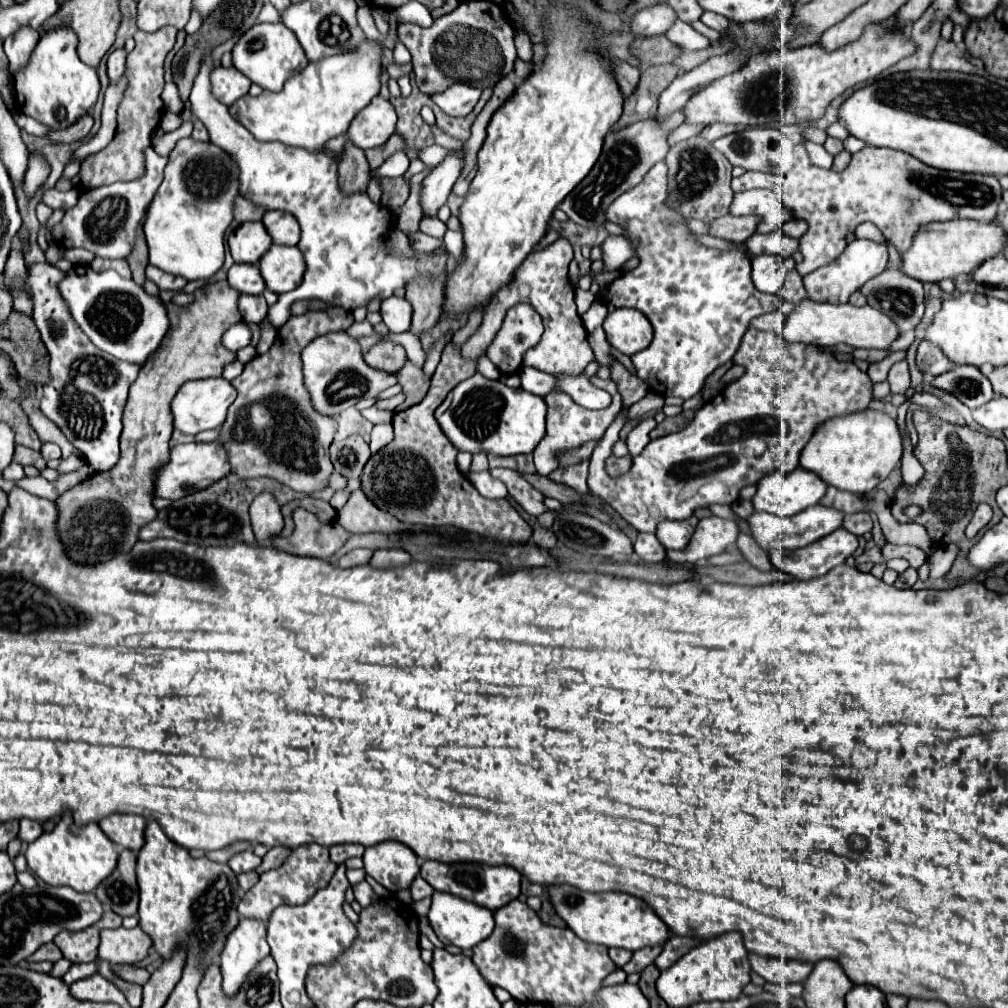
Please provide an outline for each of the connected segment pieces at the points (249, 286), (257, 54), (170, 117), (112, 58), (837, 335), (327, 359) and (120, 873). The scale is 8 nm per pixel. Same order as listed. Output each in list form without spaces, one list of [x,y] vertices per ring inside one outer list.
[[[234,264],[228,270],[228,284],[240,294],[250,294],[250,296],[258,296],[266,288],[258,272],[258,266],[250,266],[250,264]]]
[[[282,22],[276,24],[254,24],[234,46],[232,50],[234,66],[246,74],[254,84],[266,90],[280,90],[288,78],[298,74],[308,66],[304,50],[296,34],[286,28]]]
[[[166,111],[161,120],[160,120],[160,127],[165,132],[171,132],[179,128],[182,124],[181,112],[178,114],[174,114],[171,112]]]
[[[118,48],[118,50],[114,50],[114,52],[108,56],[108,78],[110,78],[110,82],[116,84],[116,82],[124,76],[126,56],[128,56],[128,52],[126,52],[124,48]]]
[[[810,298],[794,306],[780,334],[788,342],[802,342],[802,344],[816,344],[816,346],[850,344],[854,348],[880,348],[880,350],[888,350],[888,346],[898,338],[896,324],[892,324],[888,316],[880,314],[872,306],[858,308],[858,306],[852,306],[850,302],[848,304],[826,304],[826,302],[814,302]]]
[[[330,332],[318,336],[302,350],[304,384],[312,396],[314,408],[324,416],[336,416],[354,406],[360,398],[374,398],[378,392],[396,384],[396,378],[384,370],[370,368],[362,360],[362,350],[346,332]]]
[[[122,850],[116,870],[96,890],[98,900],[106,910],[118,916],[138,914],[138,884],[136,884],[136,852]]]

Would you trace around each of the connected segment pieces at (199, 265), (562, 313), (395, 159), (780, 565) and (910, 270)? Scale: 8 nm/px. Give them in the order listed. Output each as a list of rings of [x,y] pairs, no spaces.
[[[182,138],[168,158],[164,182],[150,202],[144,224],[144,234],[150,248],[150,264],[186,280],[210,280],[224,264],[224,232],[232,222],[232,200],[236,194],[236,164],[228,160],[228,154],[222,152],[222,148],[216,148],[212,142],[202,144],[192,138]]]
[[[558,238],[556,242],[552,242],[550,246],[542,248],[542,250],[534,250],[524,262],[522,266],[516,270],[516,276],[512,280],[512,284],[508,284],[506,288],[502,288],[492,302],[484,308],[484,320],[480,324],[480,328],[470,336],[470,340],[462,346],[464,358],[480,358],[482,354],[486,354],[488,346],[492,344],[494,336],[498,334],[502,320],[508,312],[508,308],[512,308],[516,302],[532,302],[532,306],[540,312],[546,330],[542,334],[540,344],[536,344],[534,348],[530,348],[524,354],[522,364],[524,366],[532,366],[536,370],[544,370],[552,376],[578,376],[584,372],[584,368],[588,366],[588,362],[594,360],[592,348],[588,344],[588,332],[582,324],[582,318],[576,312],[576,302],[574,302],[574,286],[568,278],[568,264],[572,260],[572,246],[566,238]]]
[[[396,152],[396,154],[392,154],[380,168],[376,168],[374,170],[374,174],[378,174],[380,178],[396,178],[396,176],[404,176],[404,172],[408,170],[408,164],[410,164],[410,160],[408,160],[408,156],[404,154],[404,152]]]
[[[838,528],[816,544],[808,544],[792,552],[770,552],[770,560],[778,570],[794,576],[796,580],[810,580],[820,578],[832,568],[844,564],[846,558],[856,552],[856,548],[858,538],[852,532]]]
[[[950,220],[950,222],[930,222],[920,226],[912,240],[912,246],[902,252],[902,272],[920,282],[940,282],[944,278],[956,278],[960,274],[974,272],[988,256],[1002,250],[1006,242],[1006,232],[990,222],[982,224],[976,220]]]

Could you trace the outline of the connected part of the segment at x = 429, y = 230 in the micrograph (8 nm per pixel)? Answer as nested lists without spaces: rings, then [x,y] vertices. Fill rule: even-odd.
[[[428,216],[428,218],[420,220],[420,232],[428,234],[428,236],[434,236],[434,238],[442,238],[444,232],[446,232],[446,224],[436,216],[434,218]]]

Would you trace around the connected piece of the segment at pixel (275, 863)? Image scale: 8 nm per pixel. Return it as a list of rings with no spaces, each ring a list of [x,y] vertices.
[[[276,846],[276,848],[270,848],[268,852],[266,852],[266,856],[262,858],[262,864],[256,868],[256,872],[258,874],[264,874],[266,870],[272,870],[272,868],[278,868],[284,860],[286,860],[286,856],[288,856],[288,848],[284,848],[284,846]]]

